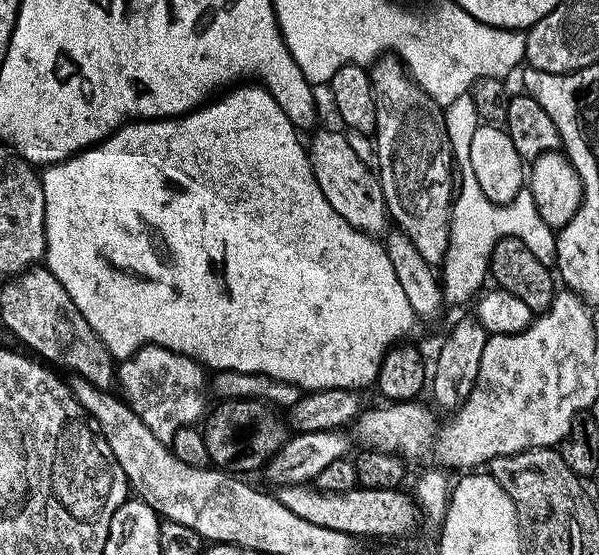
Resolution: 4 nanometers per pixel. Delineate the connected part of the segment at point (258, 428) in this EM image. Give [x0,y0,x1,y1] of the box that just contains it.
[203,398,286,472]

